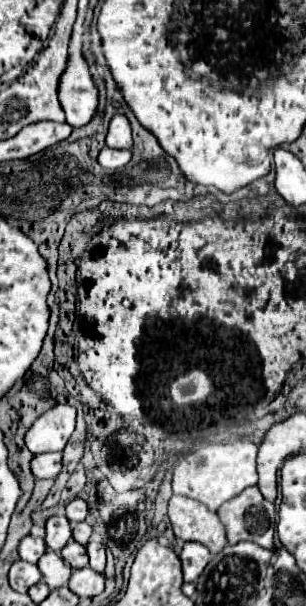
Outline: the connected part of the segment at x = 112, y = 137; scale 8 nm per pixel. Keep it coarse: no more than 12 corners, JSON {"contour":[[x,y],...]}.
{"contour":[[125,115],[109,123],[105,145],[131,149],[131,129]]}

